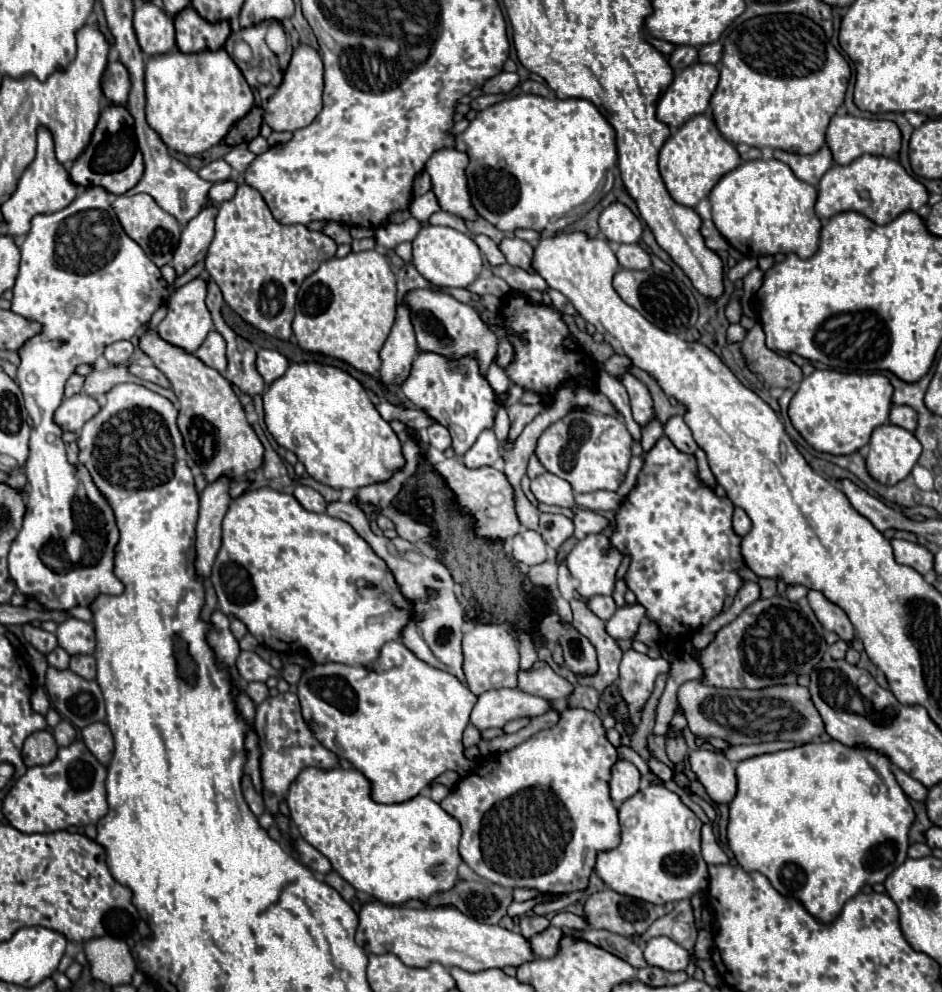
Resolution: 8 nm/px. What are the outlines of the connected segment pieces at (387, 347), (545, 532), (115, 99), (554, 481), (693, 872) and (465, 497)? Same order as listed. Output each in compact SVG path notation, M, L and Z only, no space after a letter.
M402 302L396 308L396 322L392 326L392 332L382 346L380 358L382 358L382 382L398 386L400 382L406 380L410 366L414 362L414 356L418 354L418 346L414 344L414 330L412 330L412 320L410 320L410 310Z
M540 514L538 532L550 548L558 550L574 534L574 526L572 520L562 514Z
M122 62L108 64L102 78L102 90L110 104L126 104L130 92L130 74Z
M544 472L542 476L534 478L530 488L542 504L554 504L554 506L566 506L566 508L574 506L572 486L566 480L554 476L550 472Z
M648 786L618 808L622 842L596 856L594 872L618 894L650 904L688 900L708 888L708 868L700 854L700 818L664 786Z
M450 458L436 464L436 470L444 476L448 486L454 490L462 512L476 516L476 534L490 540L506 540L522 530L514 508L514 490L504 472L496 470L494 466L480 466L472 470L466 468L464 462L458 458Z

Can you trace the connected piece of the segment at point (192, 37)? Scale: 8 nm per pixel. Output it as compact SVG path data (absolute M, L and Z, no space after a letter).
M192 6L184 8L174 18L176 24L176 46L182 52L202 52L202 50L218 50L224 46L230 36L230 22L208 22L192 10Z

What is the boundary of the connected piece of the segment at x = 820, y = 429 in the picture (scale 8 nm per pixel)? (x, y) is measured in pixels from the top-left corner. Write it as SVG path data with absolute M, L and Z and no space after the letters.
M814 370L806 376L788 406L792 426L818 452L834 456L852 454L870 442L874 428L888 422L892 408L892 384L882 374L842 374Z

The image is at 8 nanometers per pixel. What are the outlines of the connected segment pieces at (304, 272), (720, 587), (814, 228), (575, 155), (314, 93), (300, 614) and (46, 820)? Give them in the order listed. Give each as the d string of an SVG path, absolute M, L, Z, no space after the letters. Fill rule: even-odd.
M240 184L236 190L236 196L232 200L226 200L218 208L216 216L216 236L210 244L210 250L206 254L206 270L212 276L212 280L220 286L226 304L246 322L256 326L258 330L288 340L292 336L292 320L294 320L294 304L296 294L300 290L300 284L306 276L318 270L320 262L334 258L336 254L336 242L326 236L324 232L308 230L304 224L292 224L284 226L274 220L270 208L266 206L264 198L258 190L250 188L248 184Z
M662 436L656 446L644 454L644 468L638 474L638 482L624 498L618 516L616 530L610 538L612 546L632 558L626 572L626 584L636 594L636 600L646 608L650 620L658 622L662 634L672 640L688 636L690 632L706 626L716 614L722 612L726 596L734 596L742 586L738 568L744 564L740 554L740 536L732 530L734 504L728 498L720 498L712 488L700 482L696 474L696 458L676 450L676 446Z
M752 160L744 162L714 186L710 192L712 204L712 220L718 232L728 240L744 256L774 256L778 252L788 254L794 252L800 258L810 258L818 250L818 236L820 236L820 220L814 214L814 202L818 198L818 190L802 180L798 180L790 166L780 160Z
M518 94L478 112L470 126L456 136L454 148L476 154L468 164L466 178L472 206L480 218L500 230L514 232L516 228L532 228L544 236L554 234L556 222L568 216L576 206L590 202L596 192L602 196L608 194L614 186L612 172L618 162L616 132L592 102L574 98L550 100L534 94ZM600 182L606 182L602 190Z
M306 44L296 46L280 88L264 108L264 122L272 130L290 130L290 132L308 126L322 110L322 90L324 90L324 68L320 54Z
M256 488L256 490L248 490L242 496L234 498L224 522L222 522L222 548L216 554L214 566L212 566L212 574L210 574L210 582L214 584L216 596L218 596L218 604L220 610L224 614L232 614L236 616L240 622L246 624L248 632L262 644L268 646L280 654L294 654L294 652L302 652L308 654L312 658L312 662L316 664L324 664L324 662L340 662L340 664L348 664L348 666L364 666L364 664L372 664L378 654L380 648L390 642L390 640L400 640L402 628L408 624L410 612L412 612L412 602L408 602L402 594L396 582L392 582L392 574L386 566L386 562L382 558L378 558L372 548L354 532L354 528L338 518L332 518L328 514L316 514L316 512L308 512L300 506L300 502L296 502L296 498L292 494L274 490L274 488Z
M82 740L58 750L56 760L46 766L32 766L4 798L2 814L20 832L56 832L70 826L86 828L108 812L106 766L84 746Z

